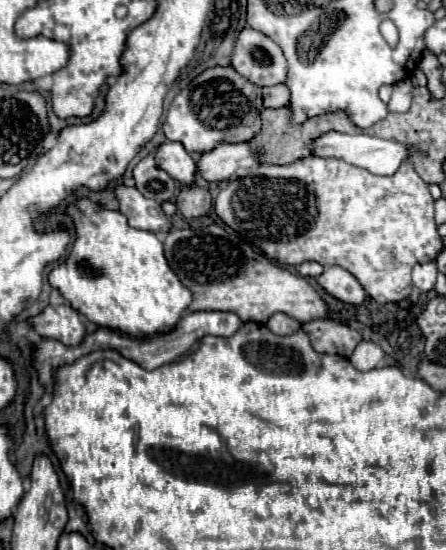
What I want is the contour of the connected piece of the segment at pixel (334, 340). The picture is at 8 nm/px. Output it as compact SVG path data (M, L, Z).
M312 320L306 322L302 330L310 336L312 348L322 354L340 354L348 358L362 342L362 334L358 330L334 320Z

